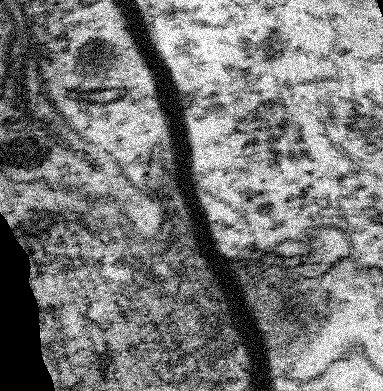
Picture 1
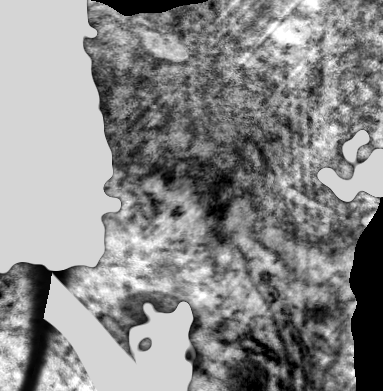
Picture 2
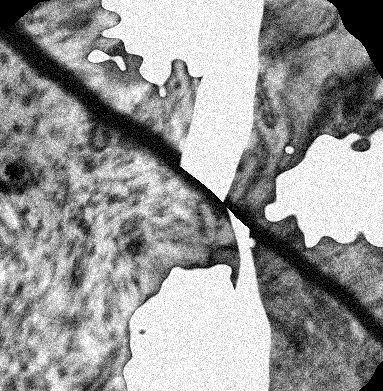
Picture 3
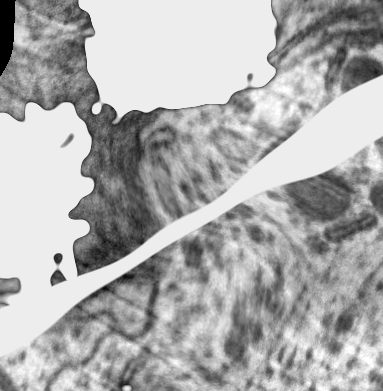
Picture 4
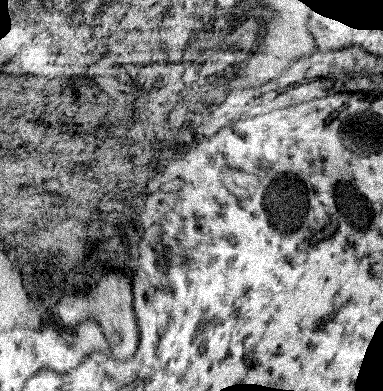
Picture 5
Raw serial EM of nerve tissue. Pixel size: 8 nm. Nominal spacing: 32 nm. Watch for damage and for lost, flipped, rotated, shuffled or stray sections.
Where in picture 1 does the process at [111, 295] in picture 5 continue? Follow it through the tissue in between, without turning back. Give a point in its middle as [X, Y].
[329, 244]

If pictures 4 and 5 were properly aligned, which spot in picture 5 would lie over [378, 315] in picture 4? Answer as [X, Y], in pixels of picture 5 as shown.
[351, 323]

